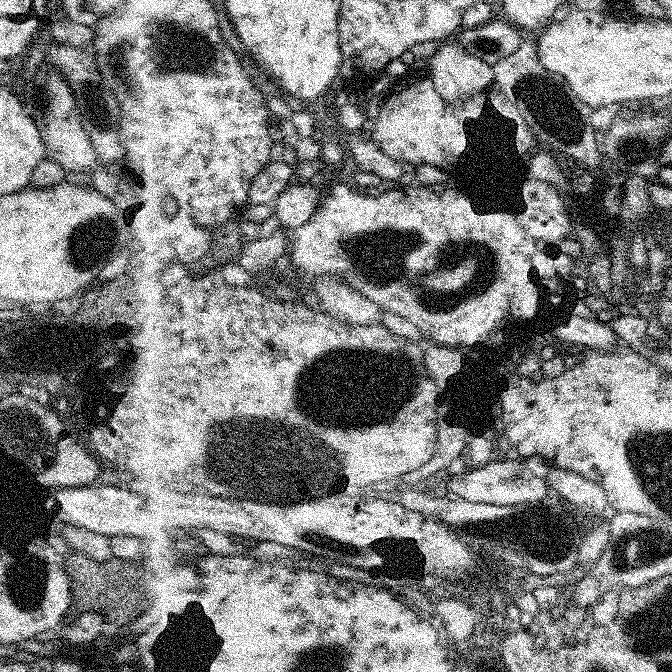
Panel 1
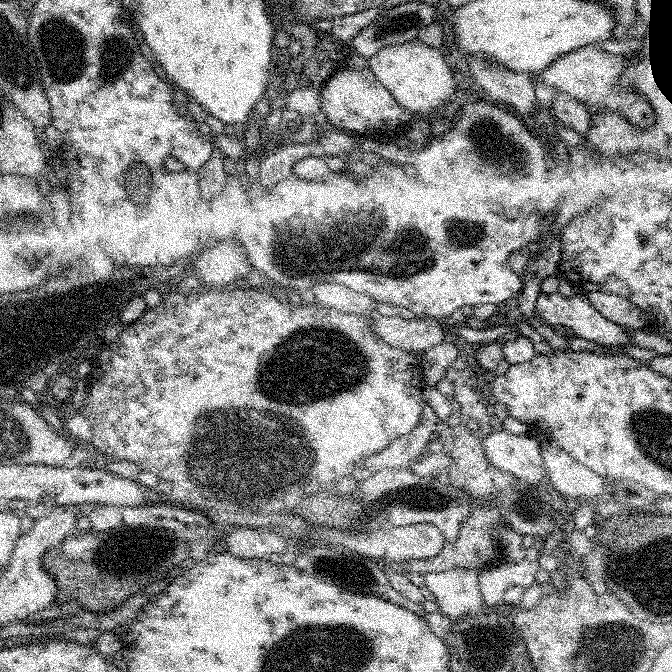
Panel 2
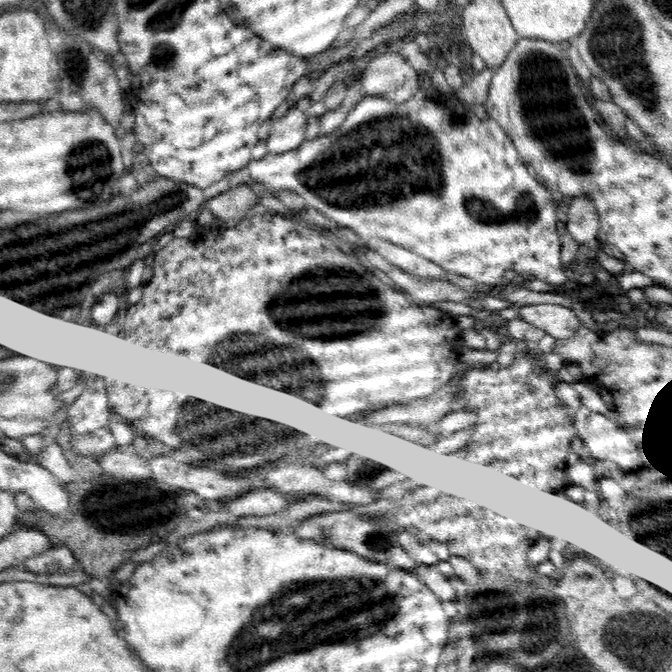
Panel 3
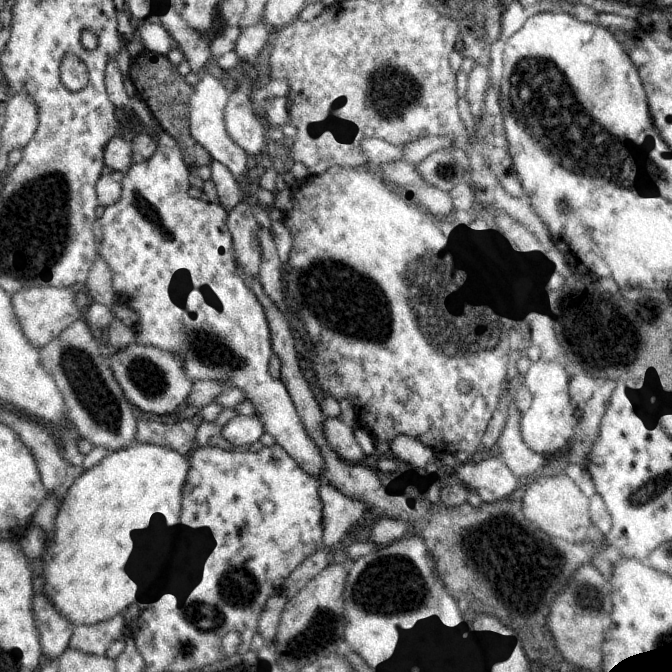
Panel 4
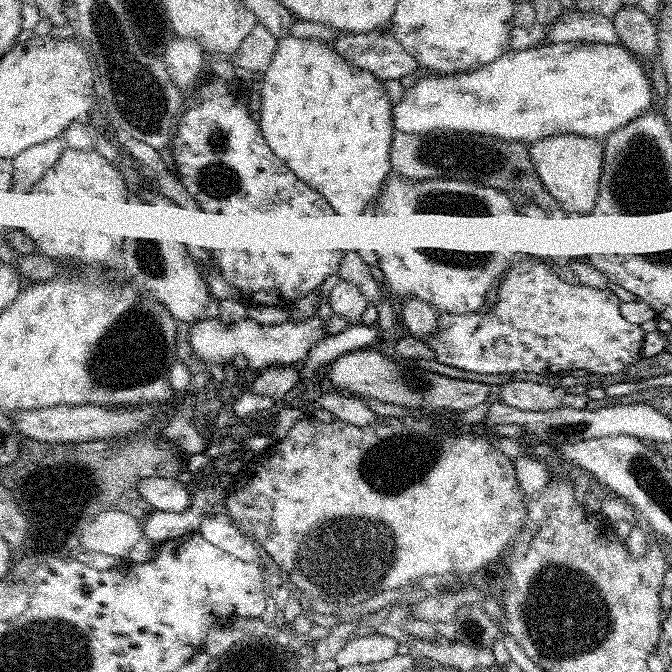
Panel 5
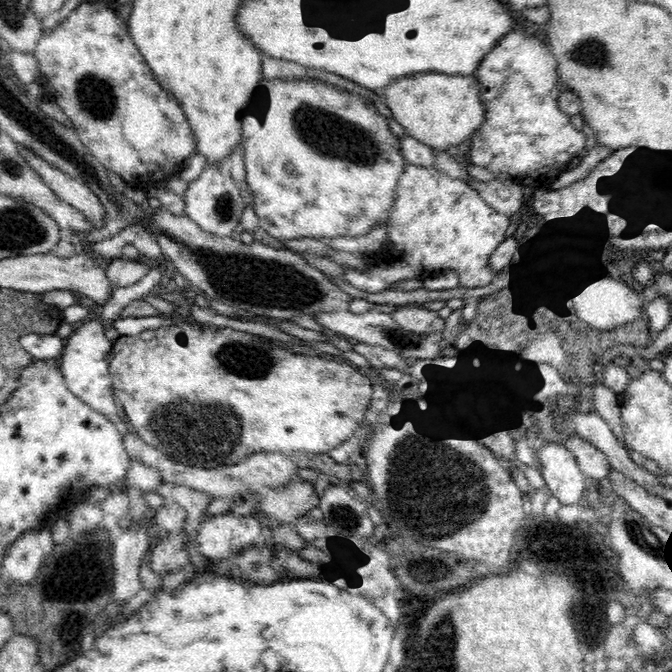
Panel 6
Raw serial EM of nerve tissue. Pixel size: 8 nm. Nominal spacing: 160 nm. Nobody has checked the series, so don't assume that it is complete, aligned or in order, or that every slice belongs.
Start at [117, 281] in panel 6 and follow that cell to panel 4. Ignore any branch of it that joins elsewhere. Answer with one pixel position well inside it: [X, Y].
[341, 439]

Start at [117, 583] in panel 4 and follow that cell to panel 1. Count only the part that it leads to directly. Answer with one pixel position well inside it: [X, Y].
[288, 4]

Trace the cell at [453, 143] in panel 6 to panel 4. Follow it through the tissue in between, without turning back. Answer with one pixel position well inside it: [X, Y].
[43, 311]

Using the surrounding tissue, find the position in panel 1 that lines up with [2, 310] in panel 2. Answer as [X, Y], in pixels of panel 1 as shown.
[37, 323]

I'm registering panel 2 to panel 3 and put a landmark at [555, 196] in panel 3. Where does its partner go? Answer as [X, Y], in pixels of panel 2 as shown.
[513, 229]

